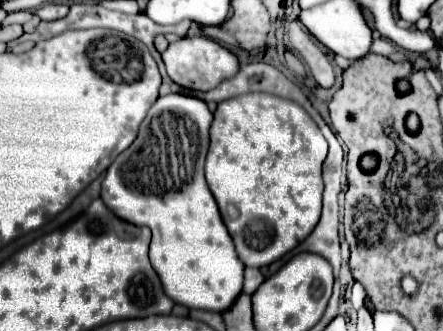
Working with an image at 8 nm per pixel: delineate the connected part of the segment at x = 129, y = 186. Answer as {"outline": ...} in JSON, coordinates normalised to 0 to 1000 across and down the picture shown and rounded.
{"outline":[[[381,281],[372,293],[359,293],[336,329],[327,366],[318,372],[309,420],[242,511],[242,529],[228,559],[228,601],[269,662],[291,668],[300,680],[332,680],[341,692],[345,722],[336,782],[372,867],[372,885],[395,915],[422,921],[431,934],[503,946],[530,915],[535,891],[544,885],[553,801],[530,764],[526,728],[458,535],[476,366],[481,341],[472,335],[467,311],[445,293],[413,281]]]}

